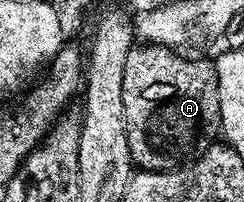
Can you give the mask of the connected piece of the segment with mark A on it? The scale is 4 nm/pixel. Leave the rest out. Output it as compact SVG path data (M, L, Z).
M147 43L131 47L128 61L124 61L124 121L128 129L128 149L131 160L141 170L177 171L179 167L193 163L219 138L222 114L220 113L220 93L218 92L218 68L213 62L205 63L202 59L185 59L186 57L185 54L171 51L169 47L158 47L155 43Z

